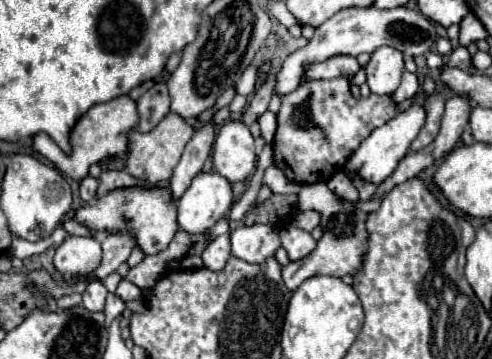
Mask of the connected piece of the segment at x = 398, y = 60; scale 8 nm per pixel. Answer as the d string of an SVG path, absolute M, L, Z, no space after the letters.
M379 47L365 67L367 85L375 95L389 95L399 87L403 73L403 53L395 47Z

